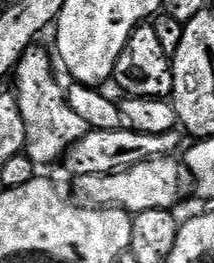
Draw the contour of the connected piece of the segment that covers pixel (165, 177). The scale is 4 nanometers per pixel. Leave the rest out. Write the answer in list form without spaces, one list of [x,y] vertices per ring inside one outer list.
[[[160,156],[147,162],[139,162],[139,166],[131,166],[122,172],[76,177],[72,181],[73,188],[77,191],[76,199],[99,208],[123,208],[130,214],[160,208],[176,209],[176,204],[181,200],[183,168],[178,161],[178,165],[175,161],[173,156]]]

